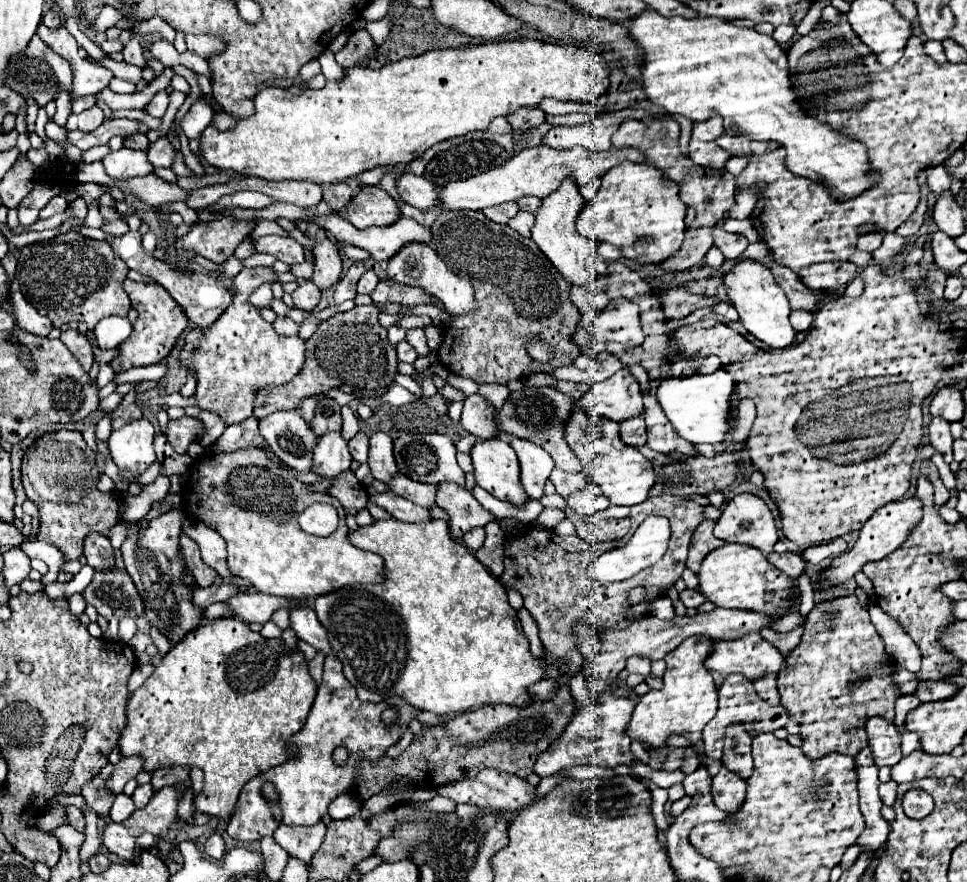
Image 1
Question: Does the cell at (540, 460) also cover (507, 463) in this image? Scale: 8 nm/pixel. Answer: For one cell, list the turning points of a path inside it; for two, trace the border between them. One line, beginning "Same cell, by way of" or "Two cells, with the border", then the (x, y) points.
Two cells, with the border (507, 438), (517, 455), (520, 464), (520, 481), (528, 498)

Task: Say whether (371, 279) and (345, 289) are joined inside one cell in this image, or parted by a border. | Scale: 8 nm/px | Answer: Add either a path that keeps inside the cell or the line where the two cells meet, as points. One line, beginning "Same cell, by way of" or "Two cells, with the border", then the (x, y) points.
Two cells, with the border (358, 293), (356, 291), (357, 282), (361, 279), (361, 276), (363, 276), (363, 274), (365, 274), (367, 270)

